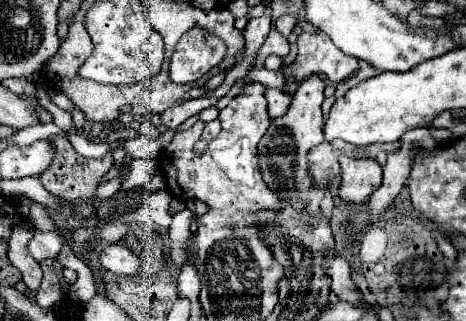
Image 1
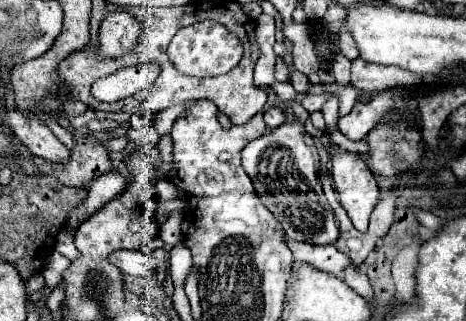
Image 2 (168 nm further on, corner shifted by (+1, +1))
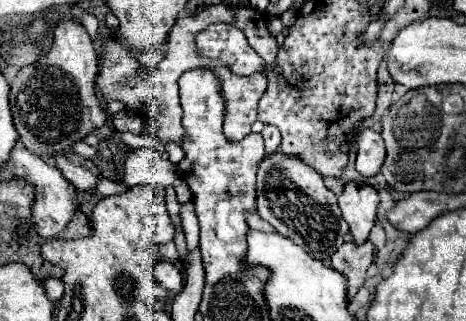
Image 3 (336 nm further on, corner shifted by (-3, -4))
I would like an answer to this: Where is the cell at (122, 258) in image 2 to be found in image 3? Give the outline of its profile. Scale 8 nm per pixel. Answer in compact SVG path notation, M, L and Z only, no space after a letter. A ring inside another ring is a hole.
M157 262L157 268L155 268L155 276L159 280L159 284L173 292L173 294L179 294L183 288L185 288L185 280L183 280L183 272L181 268L171 262Z

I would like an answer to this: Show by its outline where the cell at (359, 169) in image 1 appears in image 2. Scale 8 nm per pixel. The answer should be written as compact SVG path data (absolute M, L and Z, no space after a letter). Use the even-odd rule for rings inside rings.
M332 138L329 150L333 163L330 173L339 191L339 201L347 211L349 219L353 221L355 229L367 231L369 215L379 201L379 187L375 175L355 153L344 151ZM334 148L341 151L332 151Z

